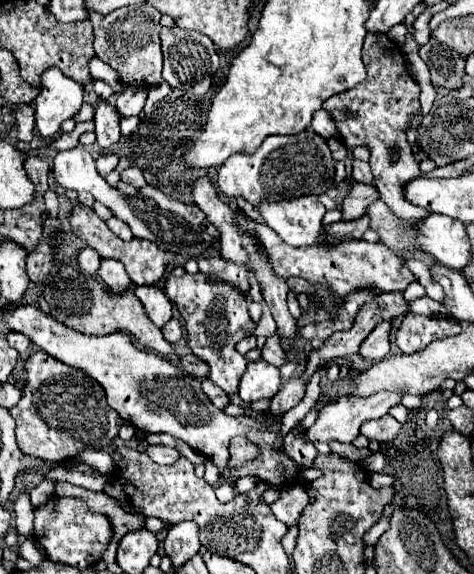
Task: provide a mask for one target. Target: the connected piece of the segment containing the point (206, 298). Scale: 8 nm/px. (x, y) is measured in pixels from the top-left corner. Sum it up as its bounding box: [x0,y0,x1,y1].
[164,273,256,395]

